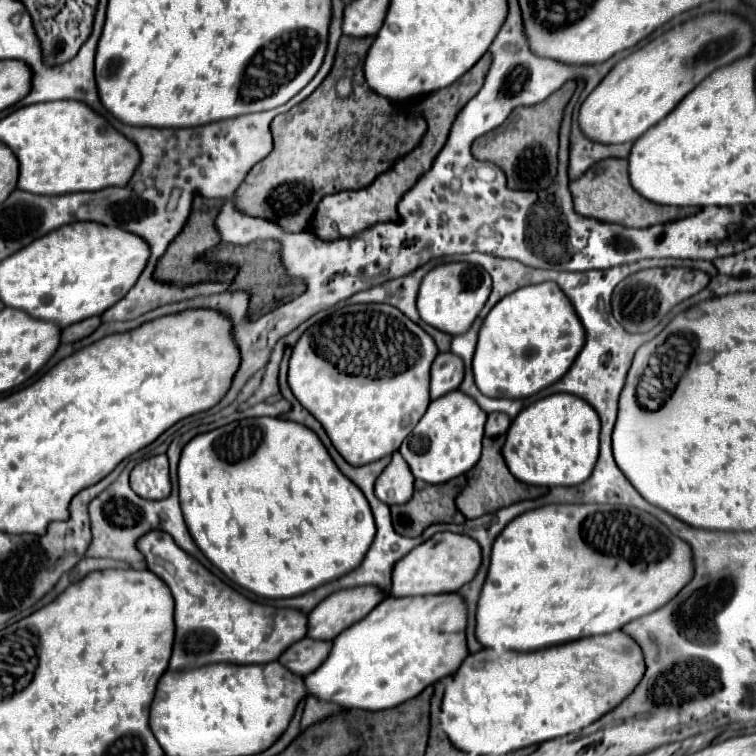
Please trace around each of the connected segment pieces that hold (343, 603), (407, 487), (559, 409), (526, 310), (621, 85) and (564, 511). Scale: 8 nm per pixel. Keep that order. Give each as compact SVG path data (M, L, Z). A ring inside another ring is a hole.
M351 588L339 590L319 602L309 614L307 636L313 640L333 640L345 628L363 620L383 596L375 588Z
M395 452L391 464L381 472L381 476L375 482L375 496L393 506L393 504L405 504L413 494L413 476L407 468L407 462Z
M551 394L527 406L511 422L503 458L509 472L533 486L577 486L585 482L599 456L599 416L579 396Z
M555 282L507 294L483 320L473 358L477 388L489 398L527 398L557 382L583 348L583 326Z
M703 14L623 58L585 98L579 110L581 132L597 144L635 142L663 120L713 70L743 58L753 46L753 28L733 14Z
M551 504L551 506L543 506L537 510L529 510L521 516L517 516L515 520L511 520L505 530L497 536L497 540L493 542L493 552L491 552L491 564L489 564L489 572L487 572L487 580L483 584L479 602L477 602L477 628L475 628L475 636L481 642L483 648L493 648L493 650L517 650L517 652L533 652L533 650L541 650L547 646L555 646L555 644L565 644L565 642L573 642L579 638L587 638L587 636L597 636L597 634L609 634L615 630L621 630L625 624L629 624L631 620L643 616L643 614L651 614L657 608L661 608L663 604L667 604L693 576L693 560L691 560L691 548L679 540L675 534L671 534L667 530L665 524L661 524L655 516L637 510L633 506L611 506L611 504Z

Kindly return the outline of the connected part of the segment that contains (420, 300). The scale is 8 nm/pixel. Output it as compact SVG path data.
M447 262L429 270L421 280L417 294L417 310L423 322L455 336L471 328L473 320L485 306L489 294L491 294L491 276L481 266L469 262Z

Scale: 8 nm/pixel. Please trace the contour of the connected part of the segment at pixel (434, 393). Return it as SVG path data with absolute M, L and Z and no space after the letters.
M451 352L439 354L431 366L431 400L453 392L463 380L463 360Z

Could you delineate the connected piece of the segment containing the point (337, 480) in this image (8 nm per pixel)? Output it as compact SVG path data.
M243 418L243 420L231 422L227 426L221 426L217 430L195 436L181 452L179 500L181 500L181 510L183 510L185 524L189 528L189 534L193 536L199 550L207 556L207 560L213 566L217 566L231 582L235 582L241 588L245 588L257 596L263 596L263 598L301 596L301 594L307 594L331 580L345 576L347 572L355 570L363 562L363 558L375 538L373 514L371 514L371 508L369 508L363 492L359 492L359 488L355 488L355 484L351 484L351 480L347 480L347 476L343 476L339 472L339 468L331 460L327 448L321 444L319 436L311 428L307 428L299 422L281 420L281 418Z

